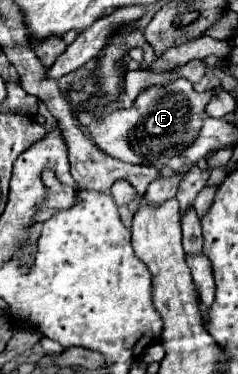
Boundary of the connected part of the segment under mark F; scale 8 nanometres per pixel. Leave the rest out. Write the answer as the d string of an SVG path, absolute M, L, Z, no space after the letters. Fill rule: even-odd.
M178 78L168 86L152 86L142 92L128 110L114 110L104 118L96 118L84 110L76 110L76 118L86 126L96 146L108 156L144 166L160 166L166 160L182 156L182 152L194 142L206 116L206 100L214 90L196 92L192 82Z

